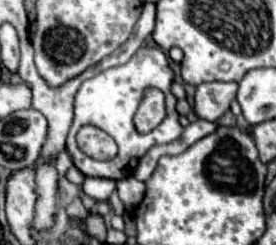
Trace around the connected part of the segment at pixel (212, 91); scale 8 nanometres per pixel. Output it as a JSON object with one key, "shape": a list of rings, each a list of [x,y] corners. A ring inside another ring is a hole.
{"shape":[[[210,81],[210,83],[200,83],[196,89],[196,115],[206,121],[218,121],[228,109],[232,99],[236,97],[238,83],[230,81]]]}

